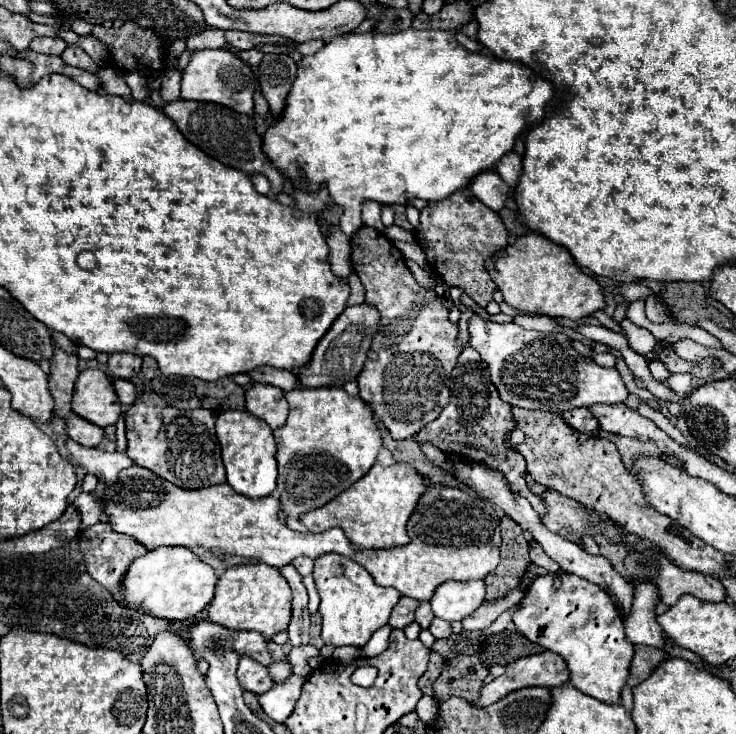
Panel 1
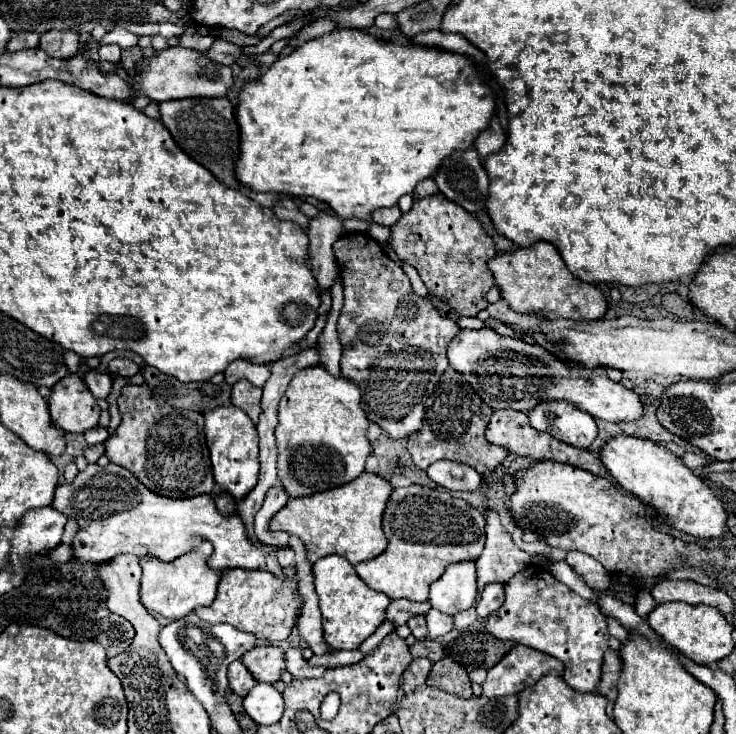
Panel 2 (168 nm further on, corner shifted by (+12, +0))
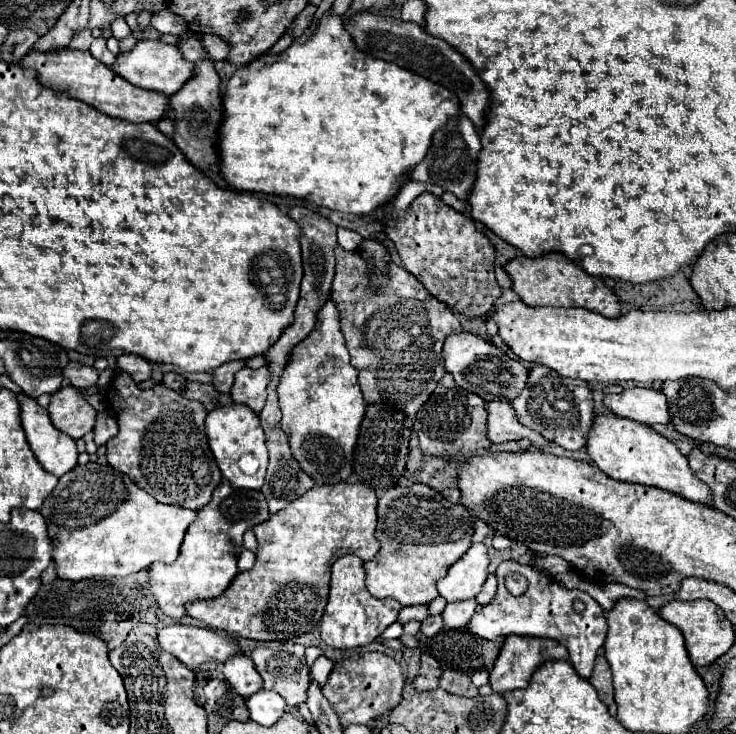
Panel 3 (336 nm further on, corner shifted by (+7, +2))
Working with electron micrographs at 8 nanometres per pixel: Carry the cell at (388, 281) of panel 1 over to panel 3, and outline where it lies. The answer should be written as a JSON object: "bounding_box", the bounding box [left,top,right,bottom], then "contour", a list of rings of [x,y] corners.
{"bounding_box":[331,248,461,416],"contour":[[[337,248],[335,254],[337,272],[331,298],[341,312],[341,334],[345,336],[351,364],[359,370],[359,386],[365,396],[365,402],[373,404],[381,400],[395,400],[395,404],[401,404],[405,408],[405,414],[413,416],[433,394],[437,382],[445,376],[441,348],[449,334],[461,332],[461,324],[451,312],[451,308],[425,292],[421,282],[413,278],[405,268],[391,264],[387,284],[381,286],[381,294],[373,294],[371,286],[379,282],[377,274],[373,272],[373,266],[369,266],[359,252],[345,252],[343,248]]]}

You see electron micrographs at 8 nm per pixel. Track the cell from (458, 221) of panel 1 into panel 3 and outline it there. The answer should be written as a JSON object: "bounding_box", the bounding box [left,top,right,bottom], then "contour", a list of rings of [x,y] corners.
{"bounding_box":[385,192,503,316],"contour":[[[429,192],[417,196],[411,202],[405,218],[387,222],[385,234],[395,244],[395,250],[403,262],[403,268],[407,272],[411,272],[425,286],[425,290],[429,294],[433,294],[443,304],[455,308],[463,316],[465,316],[465,312],[469,312],[471,316],[485,316],[493,308],[495,300],[501,296],[503,290],[499,288],[499,284],[495,280],[495,270],[493,270],[493,262],[495,262],[493,244],[487,240],[485,234],[475,230],[473,218],[469,218],[467,214],[461,214],[461,212],[453,210],[451,206],[443,204],[441,198],[437,198]]]}

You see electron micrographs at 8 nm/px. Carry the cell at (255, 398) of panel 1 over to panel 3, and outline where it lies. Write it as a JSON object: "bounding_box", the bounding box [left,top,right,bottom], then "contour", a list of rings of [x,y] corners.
{"bounding_box":[231,366,269,414],"contour":[[[265,366],[257,368],[257,370],[241,368],[235,374],[235,384],[231,388],[231,398],[233,398],[233,402],[245,404],[255,414],[259,414],[265,406],[265,400],[267,400],[267,392],[265,392],[267,384],[269,384],[269,370]]]}

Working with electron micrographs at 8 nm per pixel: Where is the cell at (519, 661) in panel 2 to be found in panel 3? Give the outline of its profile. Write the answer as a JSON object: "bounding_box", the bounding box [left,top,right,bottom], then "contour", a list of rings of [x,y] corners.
{"bounding_box":[489,636,567,694],"contour":[[[507,636],[501,650],[499,650],[495,666],[489,672],[489,684],[491,684],[493,692],[505,694],[505,692],[515,690],[515,688],[525,688],[529,684],[529,678],[535,672],[535,668],[541,666],[547,658],[567,658],[567,648],[555,640],[549,640],[549,638]]]}

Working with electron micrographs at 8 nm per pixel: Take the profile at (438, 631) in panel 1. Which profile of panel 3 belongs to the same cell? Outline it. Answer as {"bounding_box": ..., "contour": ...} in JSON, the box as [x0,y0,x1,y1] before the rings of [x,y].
{"bounding_box":[443,598,477,628],"contour":[[[469,598],[469,600],[461,600],[461,602],[449,602],[447,608],[443,610],[443,620],[447,628],[463,628],[469,618],[473,616],[473,612],[477,610],[477,600]]]}

